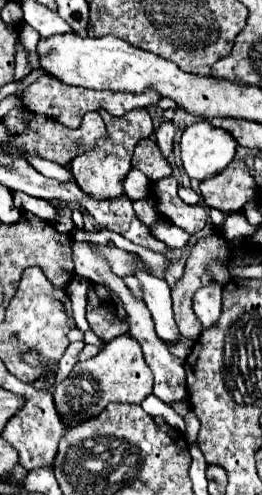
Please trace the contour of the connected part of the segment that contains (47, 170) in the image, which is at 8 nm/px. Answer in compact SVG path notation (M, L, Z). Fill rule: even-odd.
M27 156L27 160L31 162L31 166L41 172L43 176L49 176L49 178L55 178L59 182L71 182L73 180L73 174L69 174L67 168L55 164L55 162L49 162L49 160L43 160L43 158L37 158L37 156Z

